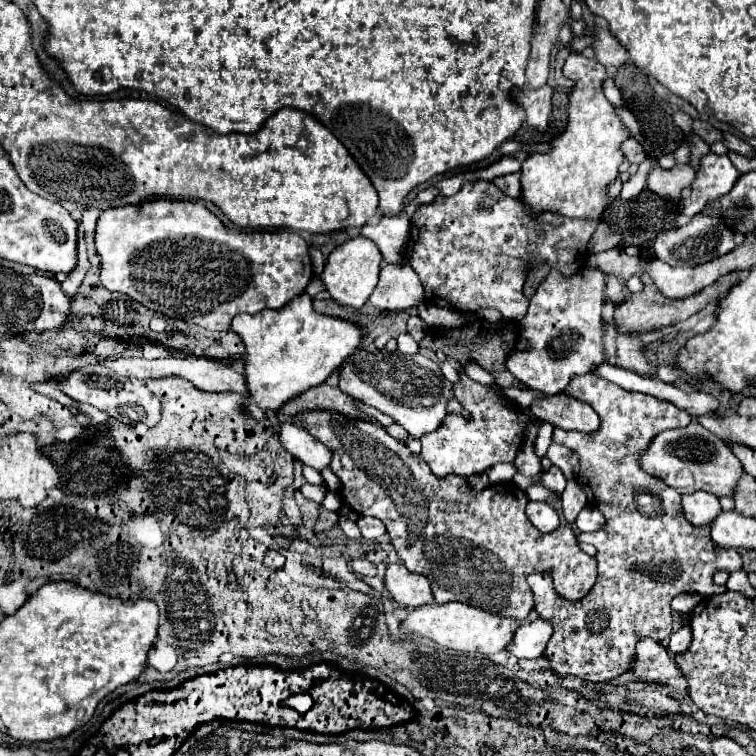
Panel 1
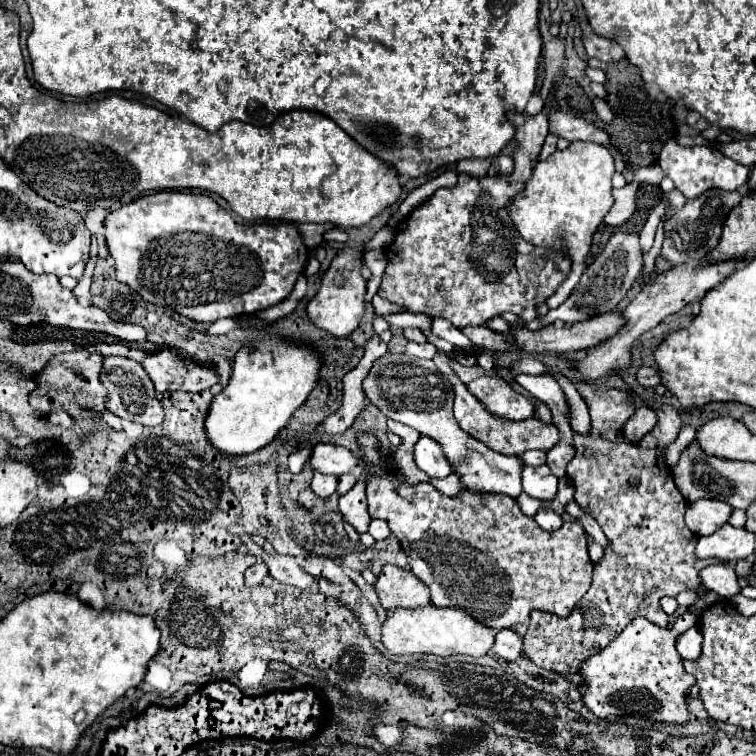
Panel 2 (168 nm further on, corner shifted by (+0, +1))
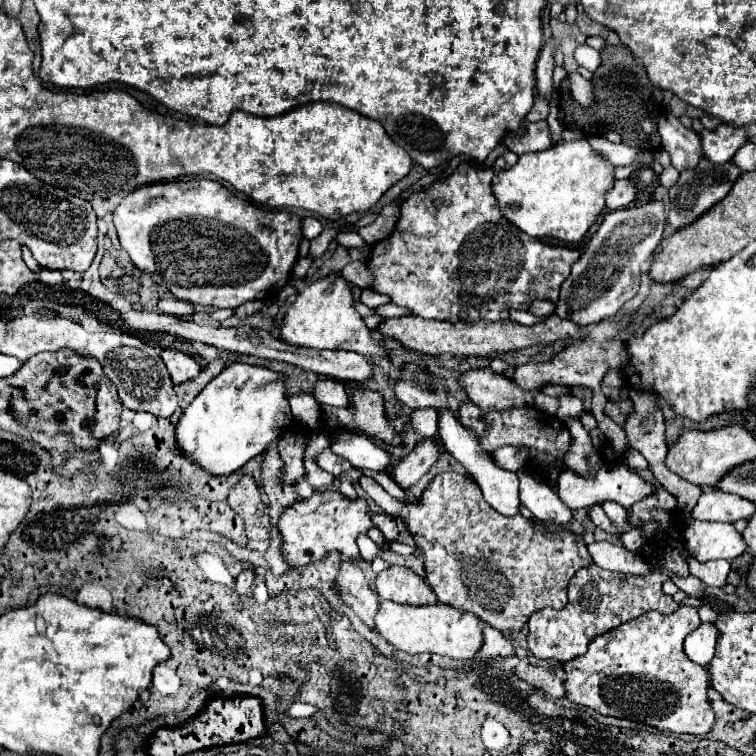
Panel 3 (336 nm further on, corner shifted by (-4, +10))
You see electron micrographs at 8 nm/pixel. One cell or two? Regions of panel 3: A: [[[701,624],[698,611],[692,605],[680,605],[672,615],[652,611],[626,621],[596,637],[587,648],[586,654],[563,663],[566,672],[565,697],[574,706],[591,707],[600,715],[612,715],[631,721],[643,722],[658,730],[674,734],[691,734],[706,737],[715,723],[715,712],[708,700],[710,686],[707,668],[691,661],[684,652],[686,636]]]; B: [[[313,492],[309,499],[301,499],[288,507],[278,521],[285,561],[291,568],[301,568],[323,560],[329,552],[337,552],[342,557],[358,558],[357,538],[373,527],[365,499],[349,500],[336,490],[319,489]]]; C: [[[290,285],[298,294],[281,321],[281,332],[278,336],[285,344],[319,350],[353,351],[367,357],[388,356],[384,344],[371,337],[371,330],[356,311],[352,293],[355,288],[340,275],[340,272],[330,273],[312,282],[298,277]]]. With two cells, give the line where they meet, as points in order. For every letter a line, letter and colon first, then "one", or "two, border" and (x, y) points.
A: one
B: one
C: one

